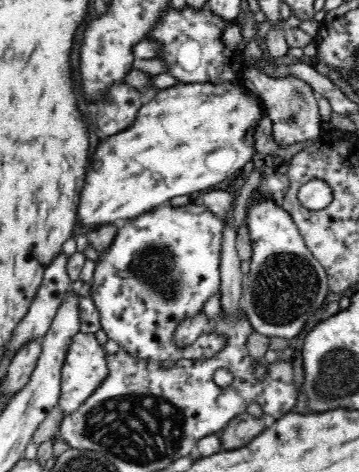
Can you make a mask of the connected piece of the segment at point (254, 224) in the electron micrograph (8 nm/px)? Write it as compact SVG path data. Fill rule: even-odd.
M260 202L250 208L245 224L249 229L251 239L252 257L249 272L244 276L243 290L240 304L242 314L254 332L269 339L278 336L280 338L292 338L302 330L308 318L315 312L320 313L325 305L324 298L328 294L329 286L324 267L310 253L299 229L293 222L291 215L279 206L278 202Z

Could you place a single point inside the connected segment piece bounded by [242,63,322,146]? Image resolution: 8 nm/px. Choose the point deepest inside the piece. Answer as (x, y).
(291, 102)

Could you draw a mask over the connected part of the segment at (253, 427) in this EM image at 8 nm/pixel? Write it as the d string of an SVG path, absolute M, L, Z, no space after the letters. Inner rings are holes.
M245 412L238 414L223 428L221 434L222 449L228 451L246 447L253 438L266 430L273 421L274 418L265 413L259 417Z

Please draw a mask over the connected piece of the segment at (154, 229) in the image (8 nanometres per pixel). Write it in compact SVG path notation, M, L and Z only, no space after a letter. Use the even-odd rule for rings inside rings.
M191 202L186 206L164 205L160 208L157 207L156 210L138 217L135 221L126 223L123 228L117 230L114 241L110 247L100 253L98 260L95 262L90 286L90 299L92 299L92 303L96 305L98 310L101 330L106 332L108 338L110 340L114 340L114 342L119 345L120 349L124 349L124 351L128 352L128 355L132 355L132 357L136 357L138 359L144 359L144 361L161 363L163 360L177 361L182 357L185 359L196 359L210 358L210 356L214 356L214 354L216 354L216 352L224 346L224 343L222 343L224 342L224 335L202 335L199 336L192 344L180 347L175 343L175 332L176 328L182 324L182 320L198 316L200 312L203 312L204 303L208 302L209 298L212 298L212 296L219 292L219 268L223 238L222 229L222 219L210 212L206 206L196 206L196 204Z

